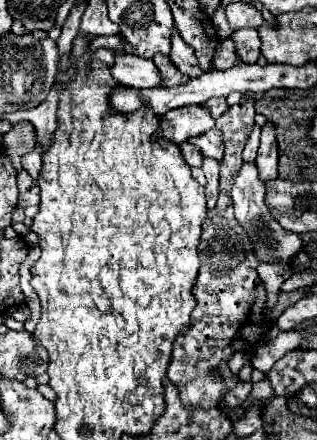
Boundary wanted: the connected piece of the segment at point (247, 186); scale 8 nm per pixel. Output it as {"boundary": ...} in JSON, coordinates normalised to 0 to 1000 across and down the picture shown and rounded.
{"boundary":[[[767,373],[754,400],[741,405],[729,450],[741,473],[741,500],[754,505],[754,514],[779,523],[798,555],[798,577],[811,582],[817,595],[912,595],[950,568],[950,536],[937,527],[899,523],[842,473],[836,418],[823,418],[804,373]]]}

